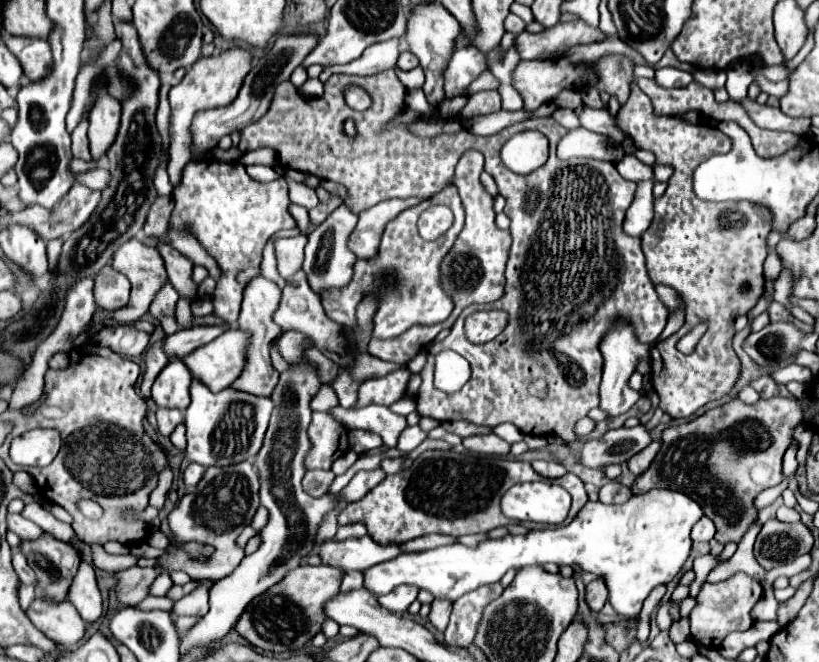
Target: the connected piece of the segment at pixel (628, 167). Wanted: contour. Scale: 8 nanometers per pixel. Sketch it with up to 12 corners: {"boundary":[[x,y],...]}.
{"boundary":[[633,155],[617,163],[623,179],[653,179],[653,167],[641,163]]}

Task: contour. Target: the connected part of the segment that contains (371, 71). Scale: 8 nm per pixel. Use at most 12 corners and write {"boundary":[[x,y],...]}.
{"boundary":[[397,39],[375,43],[345,65],[323,67],[319,81],[335,73],[375,75],[397,63]]}

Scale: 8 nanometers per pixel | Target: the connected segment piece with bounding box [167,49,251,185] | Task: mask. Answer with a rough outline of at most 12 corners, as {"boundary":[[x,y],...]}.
{"boundary":[[251,53],[201,57],[169,91],[167,173],[193,157],[195,113],[229,105]]}

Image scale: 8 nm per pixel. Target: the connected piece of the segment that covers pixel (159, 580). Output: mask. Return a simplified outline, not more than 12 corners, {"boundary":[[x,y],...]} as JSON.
{"boundary":[[169,574],[153,581],[151,595],[165,595],[171,587]]}

